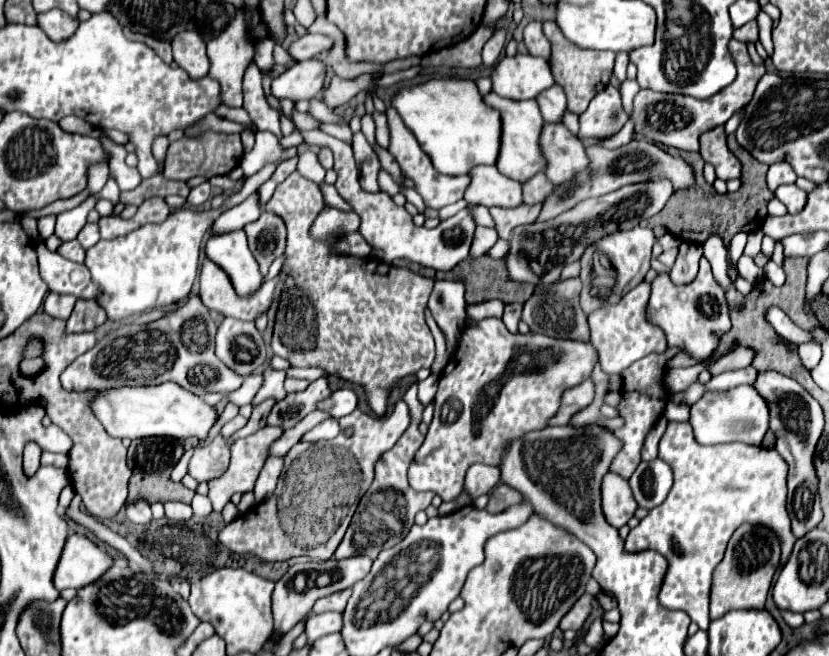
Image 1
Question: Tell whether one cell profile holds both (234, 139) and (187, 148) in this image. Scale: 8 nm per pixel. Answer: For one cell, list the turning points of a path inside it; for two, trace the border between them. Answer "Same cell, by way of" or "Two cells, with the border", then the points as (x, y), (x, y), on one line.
Same cell, by way of (210, 143)

